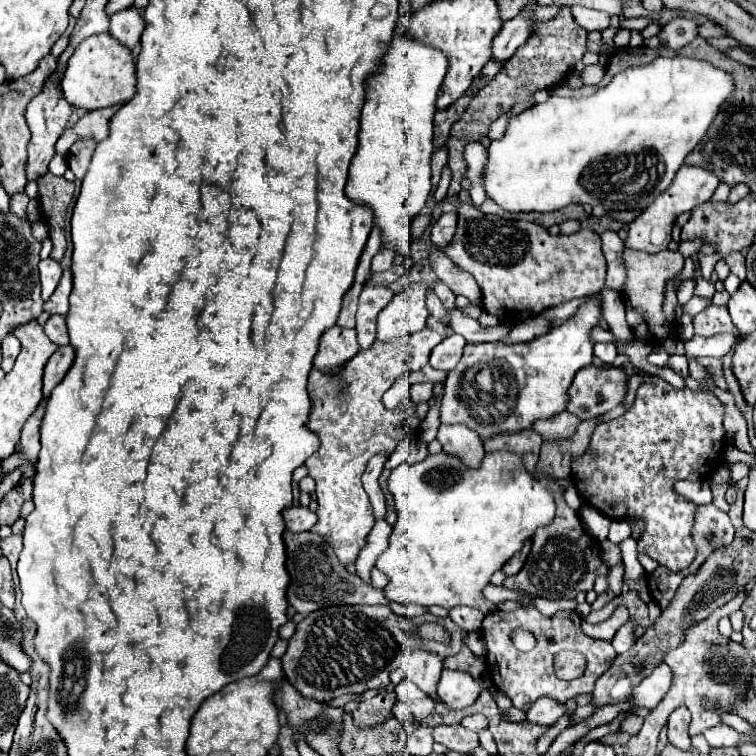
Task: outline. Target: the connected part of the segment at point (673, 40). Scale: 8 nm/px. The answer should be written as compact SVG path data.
M674 18L662 28L658 36L646 38L644 46L650 46L650 48L666 46L666 48L678 50L686 46L690 40L694 40L696 36L698 36L698 24L694 18Z

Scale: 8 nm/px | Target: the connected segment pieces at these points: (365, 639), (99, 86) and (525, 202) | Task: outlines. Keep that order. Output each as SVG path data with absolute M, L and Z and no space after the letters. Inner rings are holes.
M330 606L310 612L290 638L288 650L282 656L282 668L288 682L306 698L318 702L330 702L342 694L364 694L366 690L378 690L390 682L388 674L400 666L402 646L406 634L398 626L398 616L388 606Z
M108 32L82 42L82 46L78 46L74 56L70 58L68 70L62 78L62 90L66 94L66 100L72 106L84 110L100 110L116 104L126 104L136 96L138 92L136 86L138 86L138 74L132 48L124 46Z
M654 58L652 62L644 64L644 66L630 66L622 72L618 72L612 82L600 90L596 90L592 96L586 98L562 98L562 96L550 96L546 102L536 104L528 110L524 110L522 114L514 116L510 120L510 126L504 134L502 140L492 140L492 144L488 146L488 164L484 168L484 180L486 180L486 194L490 198L494 198L494 202L498 206L502 206L508 212L554 212L560 208L566 208L570 204L590 204L590 206L602 206L604 210L644 210L654 198L658 198L674 180L676 172L680 166L684 166L686 156L698 146L698 142L702 142L702 138L706 136L710 124L714 122L714 118L718 116L718 110L722 108L722 104L734 94L736 84L734 84L734 76L722 68L716 68L712 62L706 60L694 60L694 58ZM620 154L634 154L634 156L642 156L642 160L636 160L634 168L630 166L616 166L614 164L606 164L600 162L608 156L620 156Z

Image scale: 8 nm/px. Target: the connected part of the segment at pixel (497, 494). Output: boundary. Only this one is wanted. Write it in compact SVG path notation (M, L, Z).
M438 452L438 454L432 454L428 456L426 460L418 462L418 464L402 464L398 466L390 478L388 478L388 490L392 492L394 496L394 504L396 504L396 512L398 512L398 522L394 524L394 530L390 534L390 546L386 548L386 552L382 552L378 556L378 562L376 566L386 574L388 578L388 584L384 588L384 594L388 600L396 600L400 604L420 604L420 606L432 606L432 604L438 604L446 610L458 606L458 604L464 604L464 606L470 606L470 608L478 608L482 610L484 614L490 614L490 610L496 610L496 604L492 604L490 600L486 600L482 596L482 588L490 582L490 576L500 570L506 560L510 560L516 552L520 552L520 548L524 546L526 540L532 538L532 534L542 528L542 526L548 526L554 516L556 516L556 502L554 502L554 494L548 490L548 484L538 480L534 474L530 474L526 468L524 468L524 460L522 460L522 454L516 454L516 452L486 452L482 464L478 468L468 468L466 464L460 464L458 458L446 454L446 452Z

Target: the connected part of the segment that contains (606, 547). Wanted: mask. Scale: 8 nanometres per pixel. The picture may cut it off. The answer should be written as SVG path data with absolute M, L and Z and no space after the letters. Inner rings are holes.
M608 539L601 542L602 559L608 567L614 567L622 563L622 555L617 544L610 542Z

